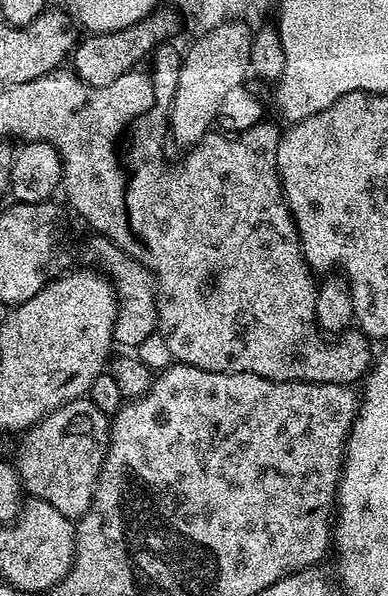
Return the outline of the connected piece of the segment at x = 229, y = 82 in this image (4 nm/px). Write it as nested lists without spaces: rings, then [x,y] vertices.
[[[218,21],[212,29],[206,29],[201,35],[202,38],[190,44],[181,62],[181,71],[176,71],[173,100],[167,119],[167,130],[172,141],[174,138],[184,148],[196,146],[210,133],[211,127],[218,121],[220,105],[226,93],[242,85],[246,81],[245,76],[250,73],[249,57],[254,35],[244,21]]]

